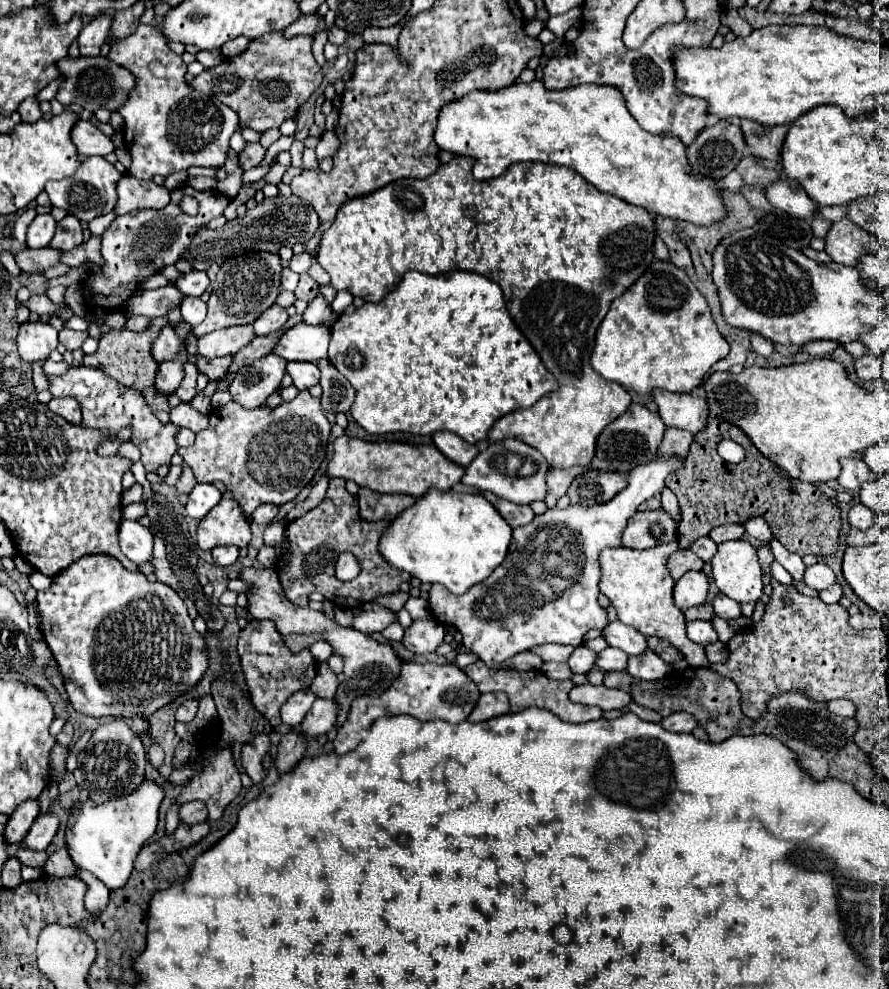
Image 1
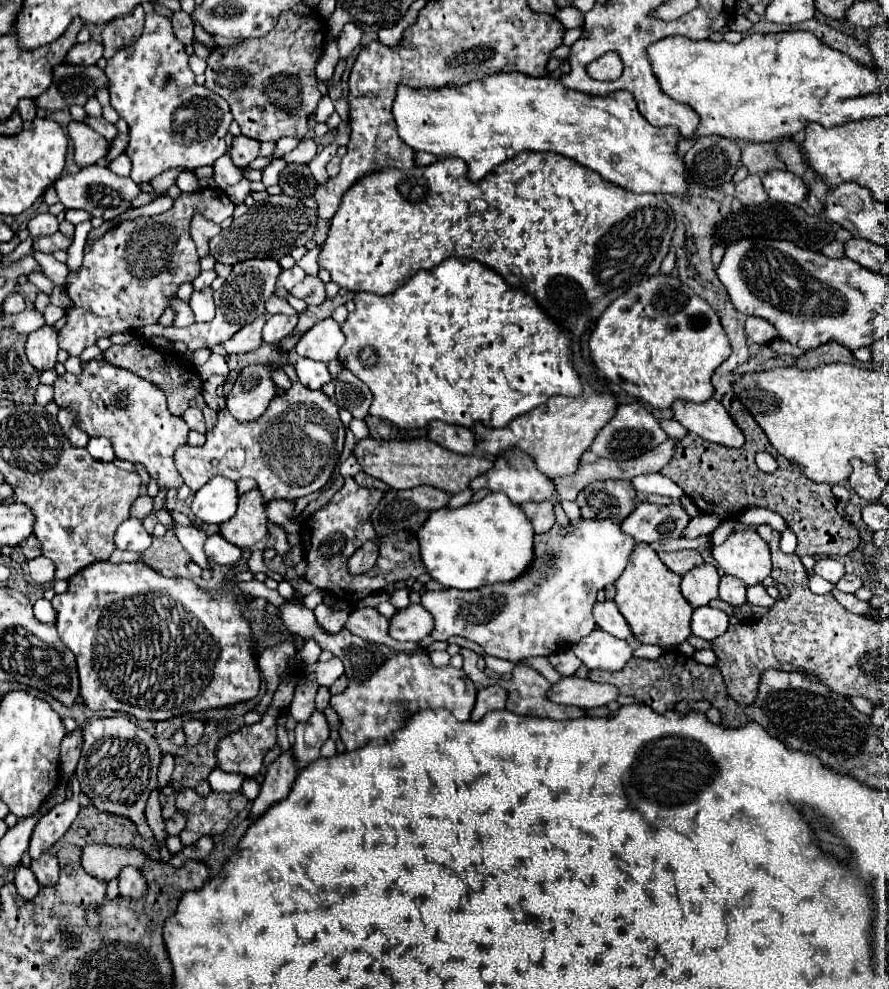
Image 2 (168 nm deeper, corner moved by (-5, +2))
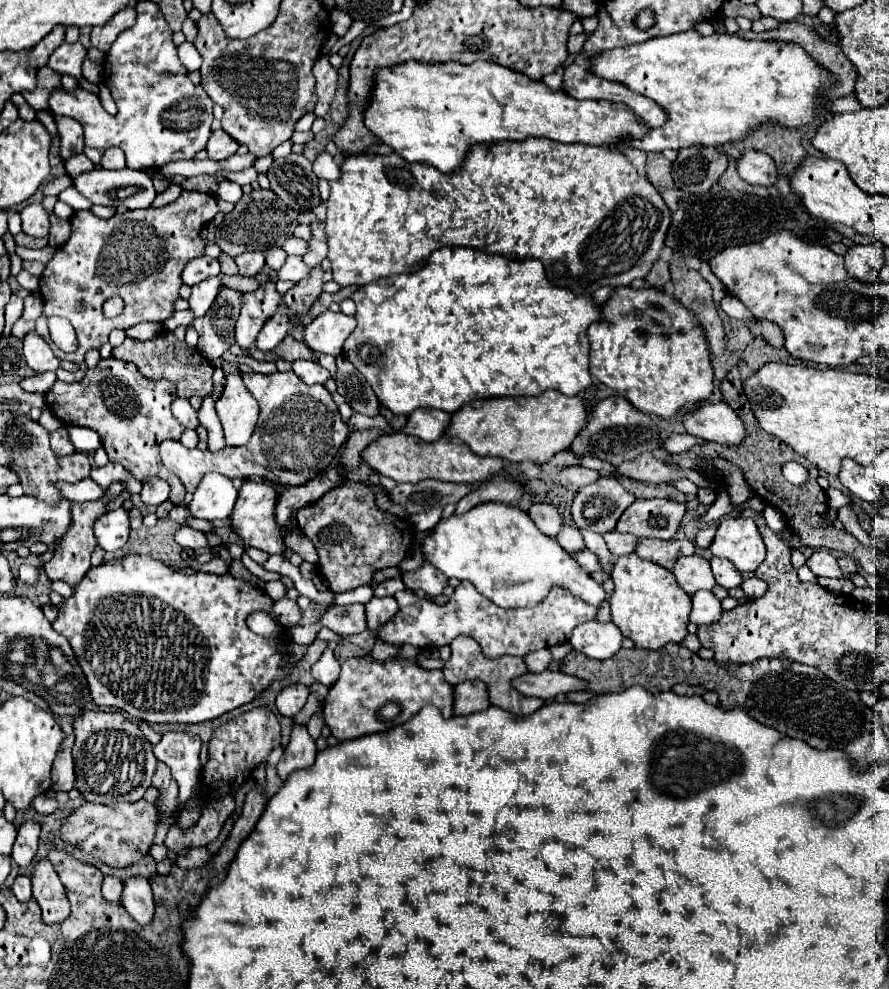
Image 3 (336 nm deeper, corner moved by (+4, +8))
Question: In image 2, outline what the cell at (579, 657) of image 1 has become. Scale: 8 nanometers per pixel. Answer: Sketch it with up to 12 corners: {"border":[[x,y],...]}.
{"border":[[571,649],[549,655],[561,675],[575,675],[583,665]]}

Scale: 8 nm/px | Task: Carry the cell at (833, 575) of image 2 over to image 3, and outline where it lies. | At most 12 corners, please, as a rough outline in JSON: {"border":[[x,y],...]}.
{"border":[[816,551],[806,565],[818,577],[851,579],[828,551]]}

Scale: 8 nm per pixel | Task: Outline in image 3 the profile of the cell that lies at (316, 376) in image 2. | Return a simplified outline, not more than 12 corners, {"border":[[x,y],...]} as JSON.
{"border":[[294,361],[294,373],[308,385],[324,383],[330,371],[316,361]]}

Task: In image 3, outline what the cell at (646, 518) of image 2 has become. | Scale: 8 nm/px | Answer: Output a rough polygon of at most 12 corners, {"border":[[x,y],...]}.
{"border":[[636,499],[618,533],[672,539],[686,513],[670,499]]}

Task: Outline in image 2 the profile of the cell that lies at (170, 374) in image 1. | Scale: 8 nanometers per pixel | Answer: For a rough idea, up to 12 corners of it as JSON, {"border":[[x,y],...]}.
{"border":[[233,265],[215,291],[217,315],[183,329],[148,325],[139,334],[183,341],[183,361],[265,315],[281,265]]}

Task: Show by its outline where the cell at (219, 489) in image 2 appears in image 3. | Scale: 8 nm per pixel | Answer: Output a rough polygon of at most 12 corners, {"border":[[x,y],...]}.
{"border":[[220,473],[200,481],[188,509],[206,521],[228,519],[238,491]]}

